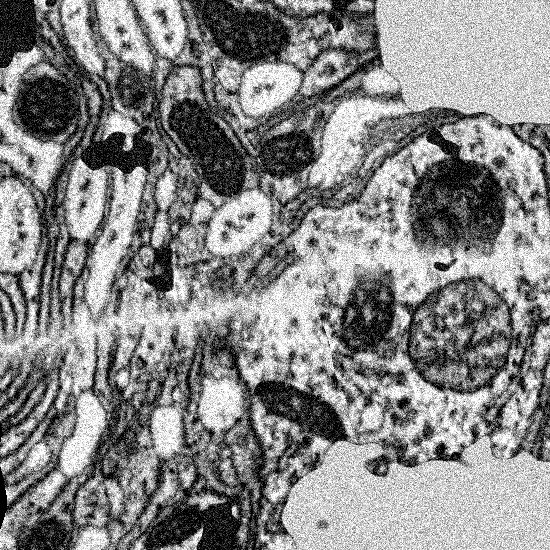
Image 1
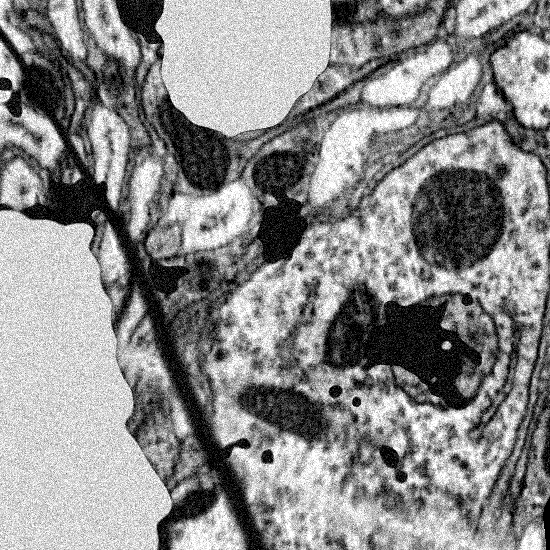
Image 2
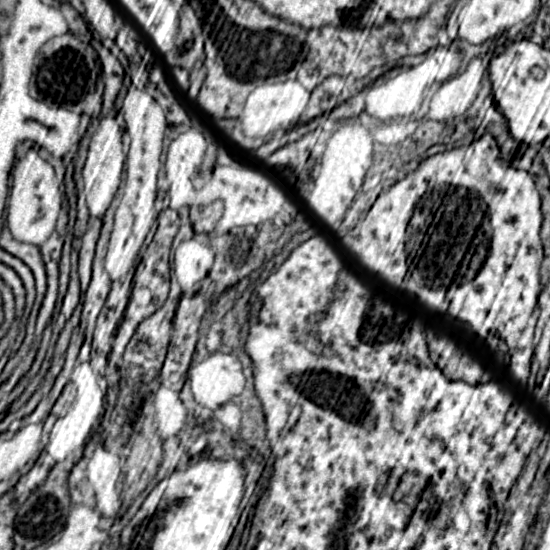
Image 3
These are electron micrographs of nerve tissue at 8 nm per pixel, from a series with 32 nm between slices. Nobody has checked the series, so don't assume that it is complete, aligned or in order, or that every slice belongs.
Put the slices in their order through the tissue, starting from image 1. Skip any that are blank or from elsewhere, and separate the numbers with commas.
1, 2, 3

